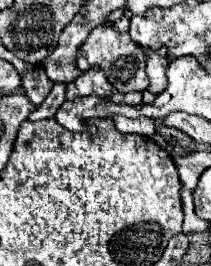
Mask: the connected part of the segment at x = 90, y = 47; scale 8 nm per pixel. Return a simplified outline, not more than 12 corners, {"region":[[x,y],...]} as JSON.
{"region":[[113,26],[79,48],[81,70],[103,68],[119,92],[149,86],[145,52]]}

